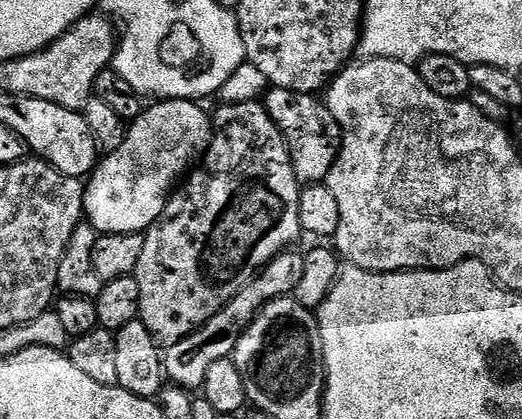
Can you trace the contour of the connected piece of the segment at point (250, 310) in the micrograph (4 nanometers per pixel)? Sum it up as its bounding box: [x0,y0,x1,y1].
[165,251,305,390]

